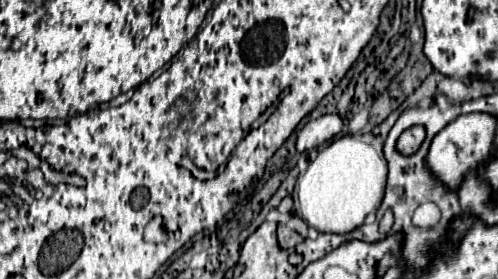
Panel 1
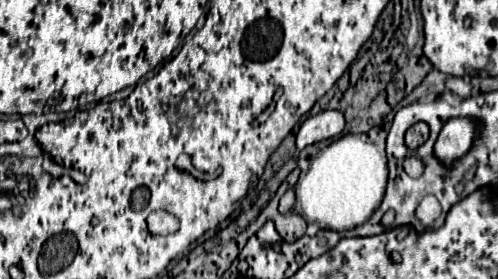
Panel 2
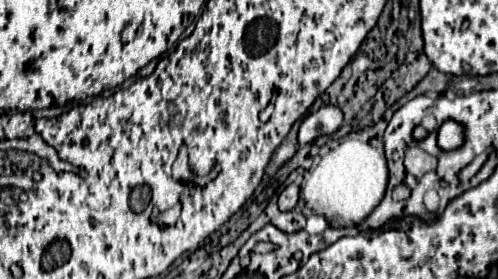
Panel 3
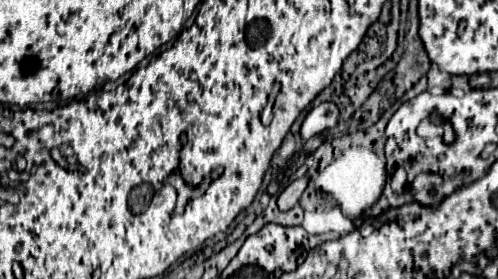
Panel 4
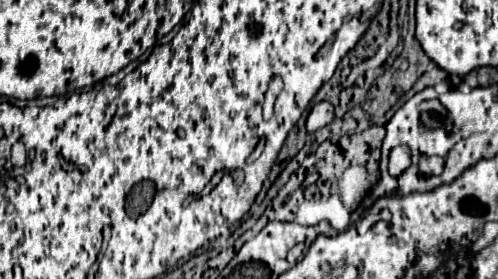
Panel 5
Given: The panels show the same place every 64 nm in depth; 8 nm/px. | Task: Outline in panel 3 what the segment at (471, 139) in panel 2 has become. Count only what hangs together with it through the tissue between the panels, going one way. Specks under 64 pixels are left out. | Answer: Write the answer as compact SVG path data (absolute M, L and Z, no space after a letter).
M454 120L444 122L438 130L438 146L444 150L456 150L460 144L464 144L464 126Z

